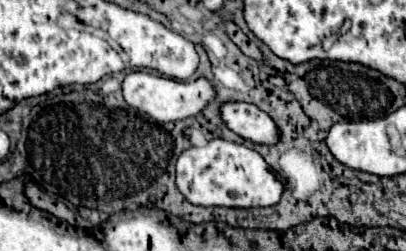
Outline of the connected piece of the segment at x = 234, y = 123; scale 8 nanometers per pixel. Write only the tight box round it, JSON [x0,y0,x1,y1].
[222,102,280,144]

